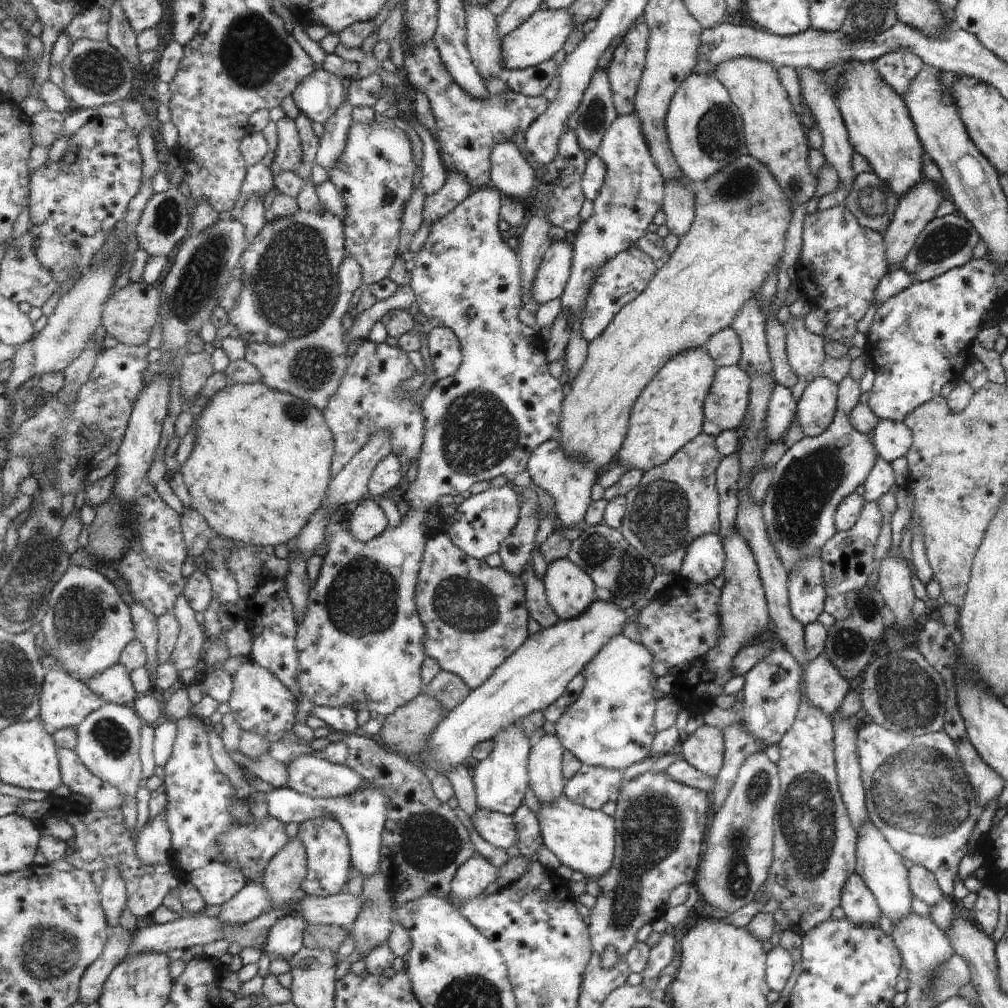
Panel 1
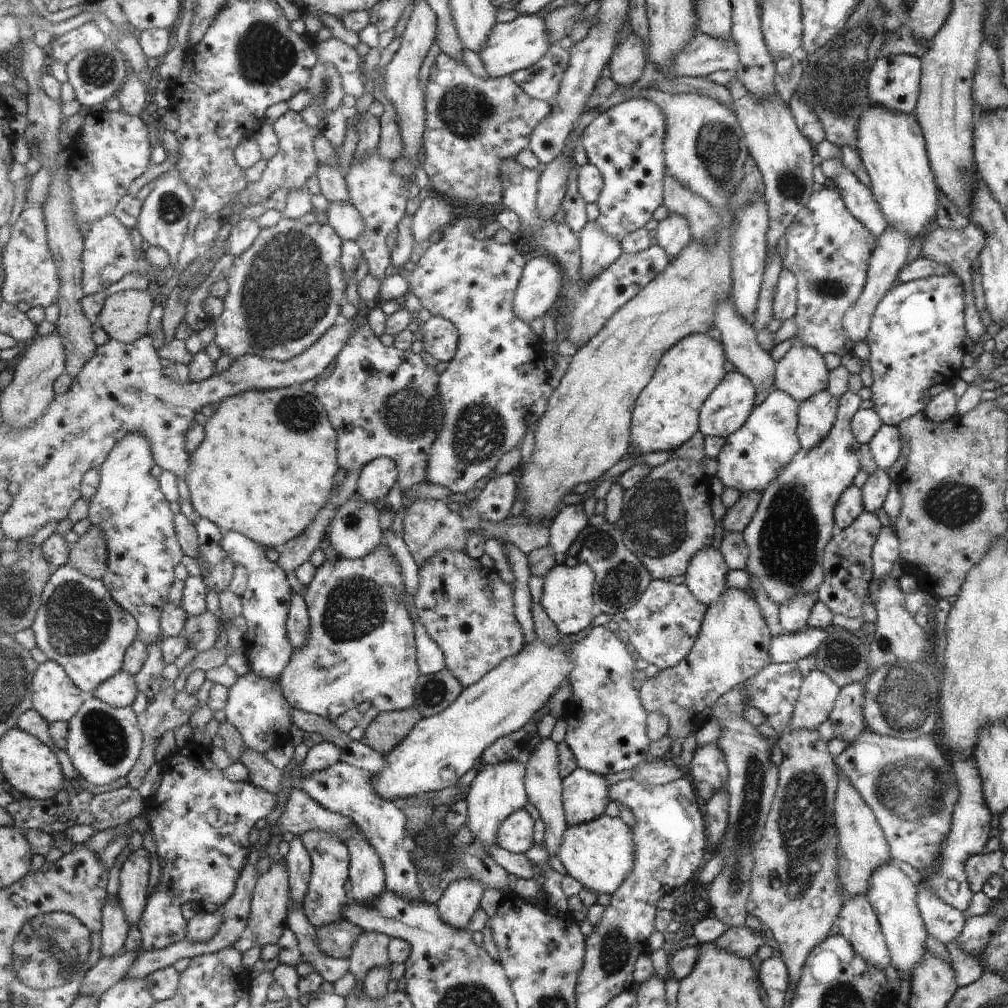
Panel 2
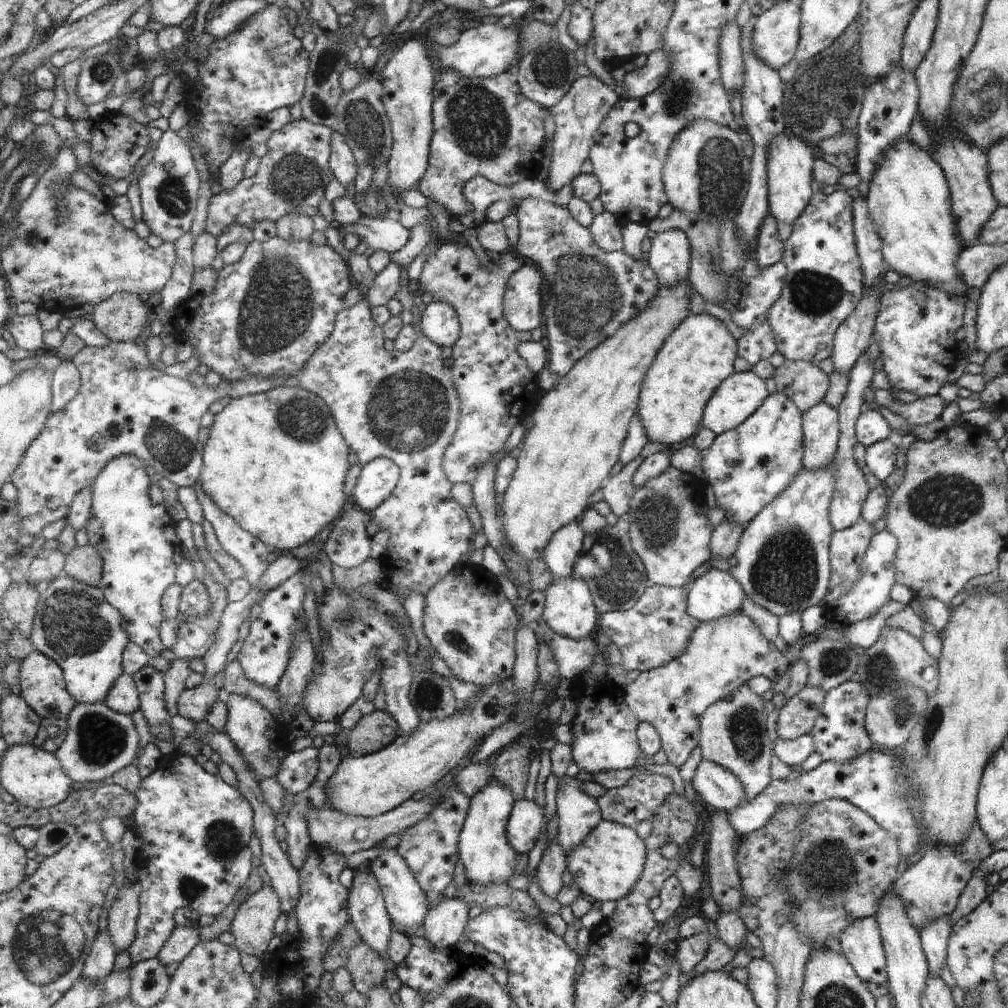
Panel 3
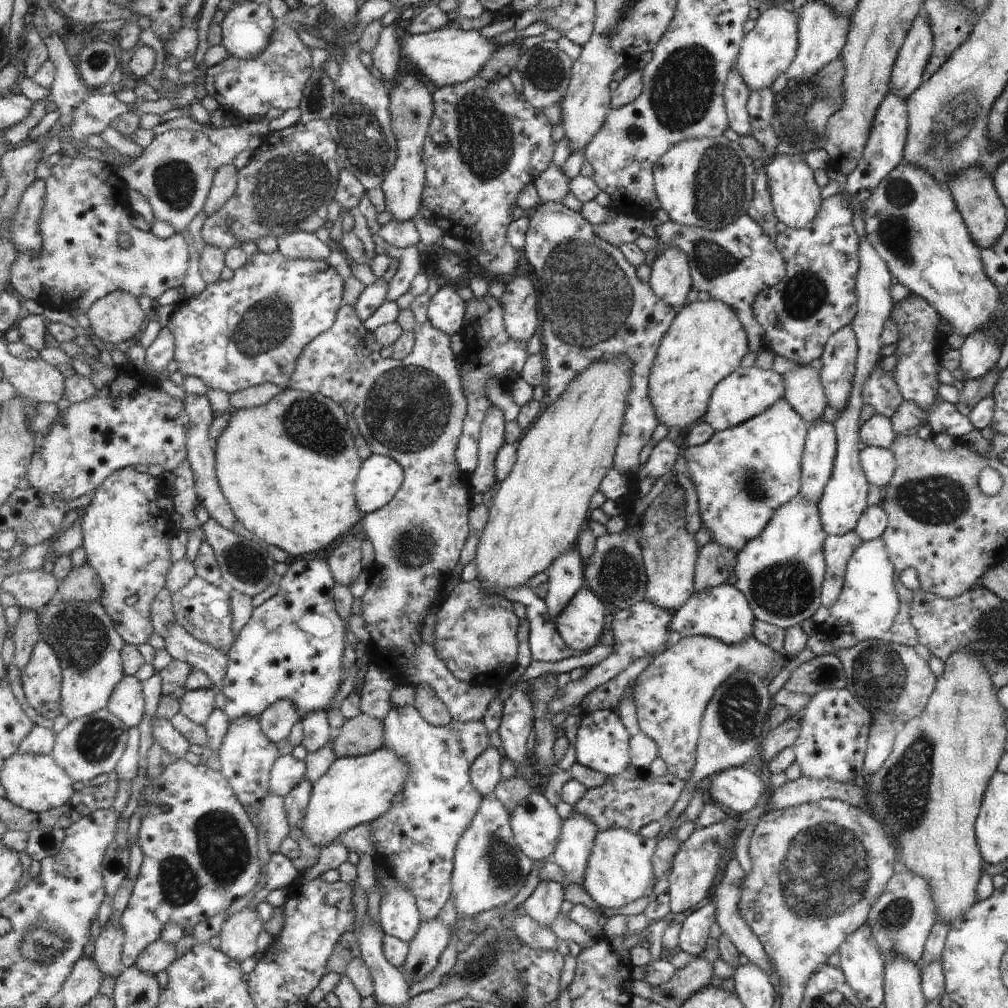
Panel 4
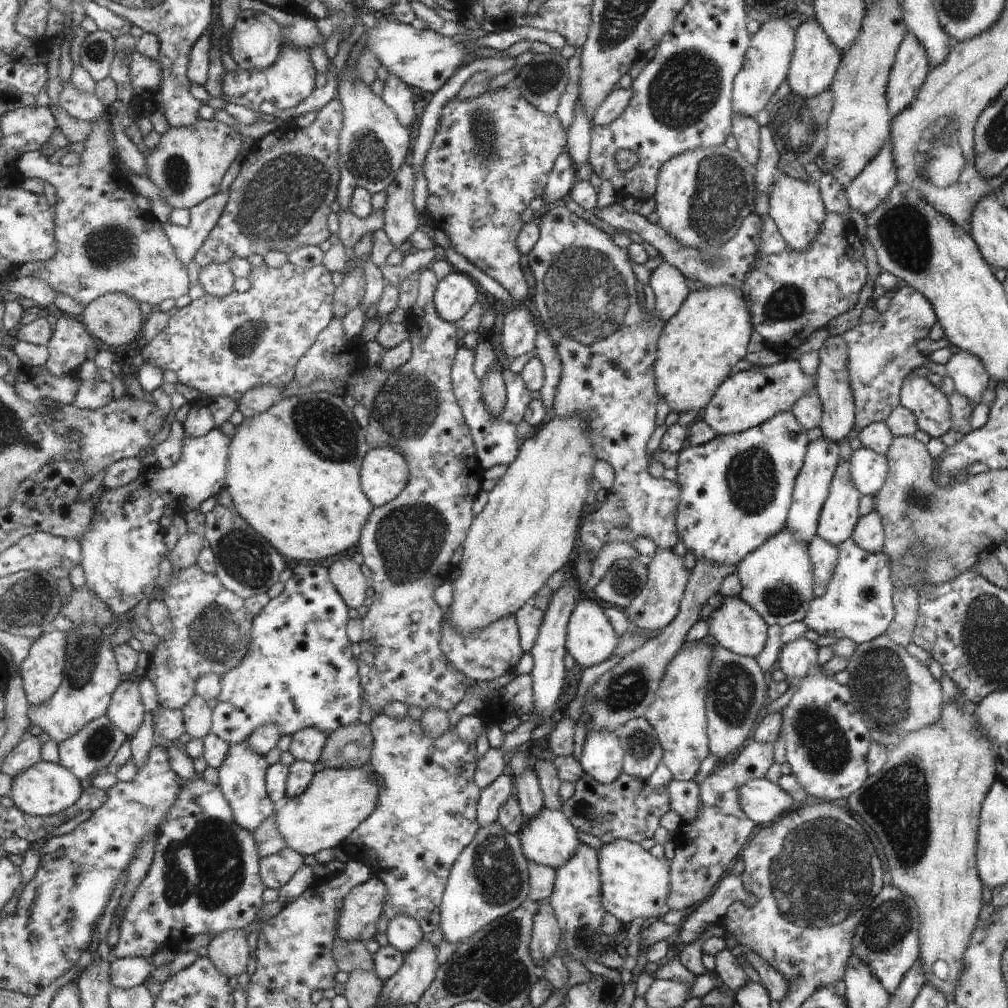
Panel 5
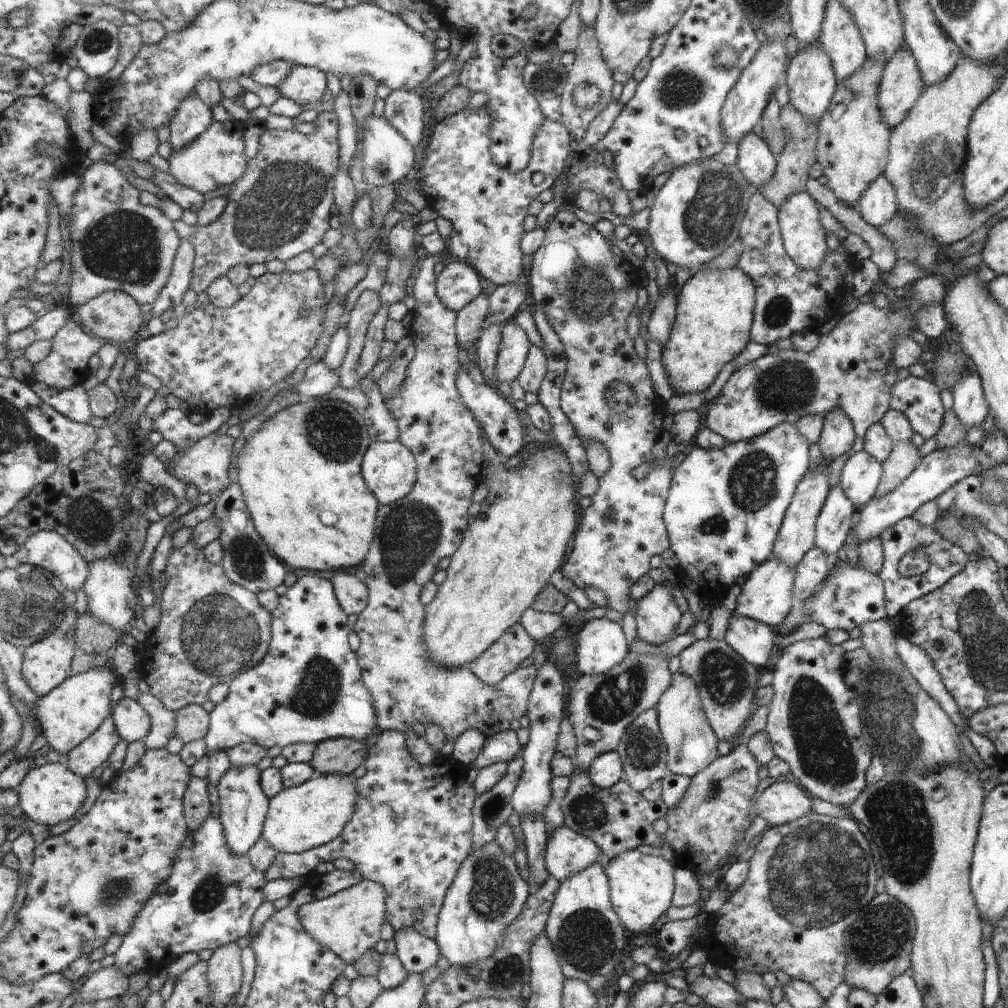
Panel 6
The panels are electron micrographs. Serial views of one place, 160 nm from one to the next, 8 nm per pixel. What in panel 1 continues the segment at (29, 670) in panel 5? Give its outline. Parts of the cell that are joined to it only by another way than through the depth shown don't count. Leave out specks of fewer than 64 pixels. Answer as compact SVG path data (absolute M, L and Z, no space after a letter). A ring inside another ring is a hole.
M57 669L49 671L44 677L40 694L40 716L44 724L52 732L60 731L63 729L75 729L88 718L92 712L103 708L109 704L102 696L93 692L81 680L76 679L73 675Z

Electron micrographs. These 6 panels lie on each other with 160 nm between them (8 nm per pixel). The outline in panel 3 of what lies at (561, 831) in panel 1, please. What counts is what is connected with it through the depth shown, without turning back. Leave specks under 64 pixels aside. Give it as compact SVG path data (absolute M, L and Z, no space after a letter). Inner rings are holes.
M602 819L585 840L571 850L568 856L568 871L573 875L574 882L582 894L591 900L617 902L636 886L643 874L647 858L646 842L633 827Z

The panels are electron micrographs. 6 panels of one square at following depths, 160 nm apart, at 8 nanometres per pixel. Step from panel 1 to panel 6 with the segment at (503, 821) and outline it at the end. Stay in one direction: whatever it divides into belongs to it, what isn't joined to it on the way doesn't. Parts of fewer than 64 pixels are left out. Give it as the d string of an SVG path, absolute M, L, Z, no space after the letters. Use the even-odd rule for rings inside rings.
M563 825L548 833L544 857L550 874L564 881L572 874L597 863L599 852L601 848L593 839Z

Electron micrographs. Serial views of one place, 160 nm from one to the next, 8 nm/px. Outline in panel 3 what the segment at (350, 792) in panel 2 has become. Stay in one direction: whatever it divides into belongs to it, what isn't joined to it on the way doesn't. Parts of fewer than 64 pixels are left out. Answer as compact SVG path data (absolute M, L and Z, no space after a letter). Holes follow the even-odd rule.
M378 845L370 857L370 868L382 886L388 913L395 928L407 936L424 926L430 908L430 900L415 878L408 862L395 849L380 848Z

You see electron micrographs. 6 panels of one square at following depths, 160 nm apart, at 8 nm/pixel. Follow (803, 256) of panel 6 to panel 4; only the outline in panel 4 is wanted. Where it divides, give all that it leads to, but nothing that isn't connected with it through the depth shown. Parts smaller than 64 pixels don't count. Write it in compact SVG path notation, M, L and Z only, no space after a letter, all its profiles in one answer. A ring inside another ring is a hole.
M774 154L771 162L765 166L767 176L767 189L769 192L771 208L775 219L783 223L787 229L805 228L817 214L819 204L823 202L820 189L816 186L812 171L803 164L797 155Z

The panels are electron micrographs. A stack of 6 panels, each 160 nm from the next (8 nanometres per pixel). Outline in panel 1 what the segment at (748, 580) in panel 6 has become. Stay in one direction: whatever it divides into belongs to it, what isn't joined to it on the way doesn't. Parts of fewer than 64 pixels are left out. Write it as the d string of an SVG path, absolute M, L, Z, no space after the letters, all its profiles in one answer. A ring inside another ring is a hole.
M847 374L837 385L836 411L829 426L817 436L804 436L783 453L772 468L771 484L767 487L762 501L759 502L769 542L774 546L787 573L797 564L798 560L811 553L818 554L825 541L833 536L836 532L833 522L836 506L843 497L855 492L855 488L864 483L877 458L875 447L869 443L867 435L851 428L847 422L847 414L857 404L860 395L859 383Z

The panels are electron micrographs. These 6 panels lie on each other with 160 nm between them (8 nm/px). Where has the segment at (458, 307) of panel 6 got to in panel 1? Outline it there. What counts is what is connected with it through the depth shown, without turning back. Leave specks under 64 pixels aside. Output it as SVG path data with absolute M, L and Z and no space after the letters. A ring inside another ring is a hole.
M433 327L428 348L438 380L453 376L464 362L464 352L457 335L447 327Z

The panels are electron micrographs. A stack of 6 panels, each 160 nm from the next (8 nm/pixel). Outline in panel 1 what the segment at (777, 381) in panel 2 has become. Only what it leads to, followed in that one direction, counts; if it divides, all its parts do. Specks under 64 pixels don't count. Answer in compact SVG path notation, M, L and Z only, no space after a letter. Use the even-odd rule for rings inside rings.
M790 316L783 326L784 351L789 366L796 377L805 376L810 381L822 374L822 362L825 358L824 340L819 335L807 331L803 317Z

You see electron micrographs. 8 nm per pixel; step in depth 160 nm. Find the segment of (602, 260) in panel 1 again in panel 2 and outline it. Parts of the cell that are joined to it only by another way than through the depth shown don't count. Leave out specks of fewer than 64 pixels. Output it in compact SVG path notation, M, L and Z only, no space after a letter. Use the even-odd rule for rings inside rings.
M640 96L623 101L606 111L587 126L581 136L589 162L599 167L604 178L604 187L599 200L599 216L595 220L606 235L616 238L621 244L632 229L643 229L653 218L655 210L664 205L664 176L667 170L664 151L666 117L659 105Z

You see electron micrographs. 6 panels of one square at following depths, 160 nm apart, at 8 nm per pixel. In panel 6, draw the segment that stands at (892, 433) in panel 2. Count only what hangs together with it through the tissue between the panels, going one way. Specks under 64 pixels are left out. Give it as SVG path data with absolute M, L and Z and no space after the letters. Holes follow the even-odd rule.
M861 450L845 460L839 474L838 487L855 507L861 508L874 497L882 473L878 460Z

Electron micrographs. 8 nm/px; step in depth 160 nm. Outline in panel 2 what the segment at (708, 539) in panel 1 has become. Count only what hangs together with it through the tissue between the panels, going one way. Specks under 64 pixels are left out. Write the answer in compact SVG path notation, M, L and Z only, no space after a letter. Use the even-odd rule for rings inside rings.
M705 547L693 556L684 582L703 604L711 606L726 589L723 583L727 574L721 553L713 547Z

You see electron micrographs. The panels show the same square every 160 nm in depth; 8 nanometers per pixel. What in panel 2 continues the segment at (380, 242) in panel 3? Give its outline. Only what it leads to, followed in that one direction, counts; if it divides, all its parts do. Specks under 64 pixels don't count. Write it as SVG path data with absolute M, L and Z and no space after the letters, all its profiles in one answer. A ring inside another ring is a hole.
M328 201L327 222L340 234L344 241L356 241L366 231L363 215L355 205L343 201Z

